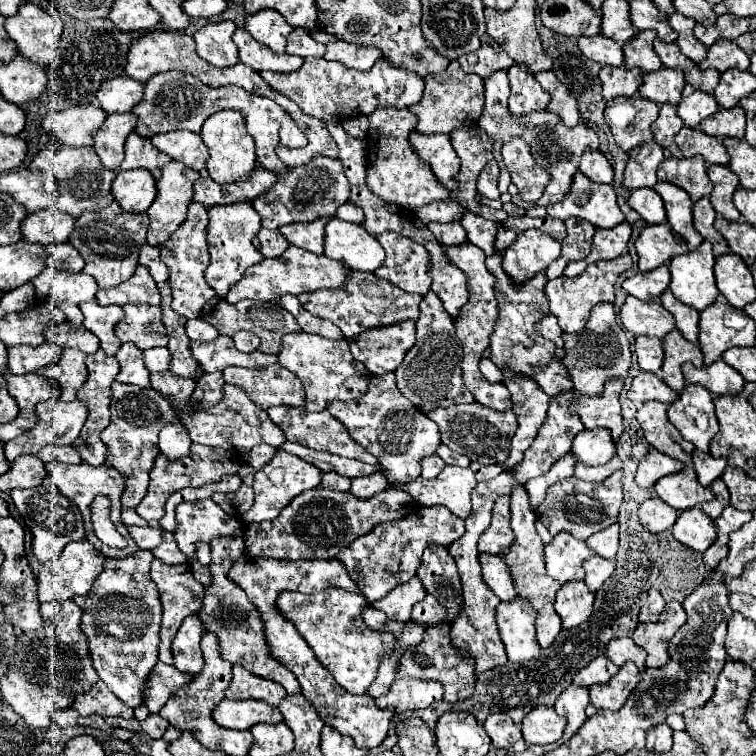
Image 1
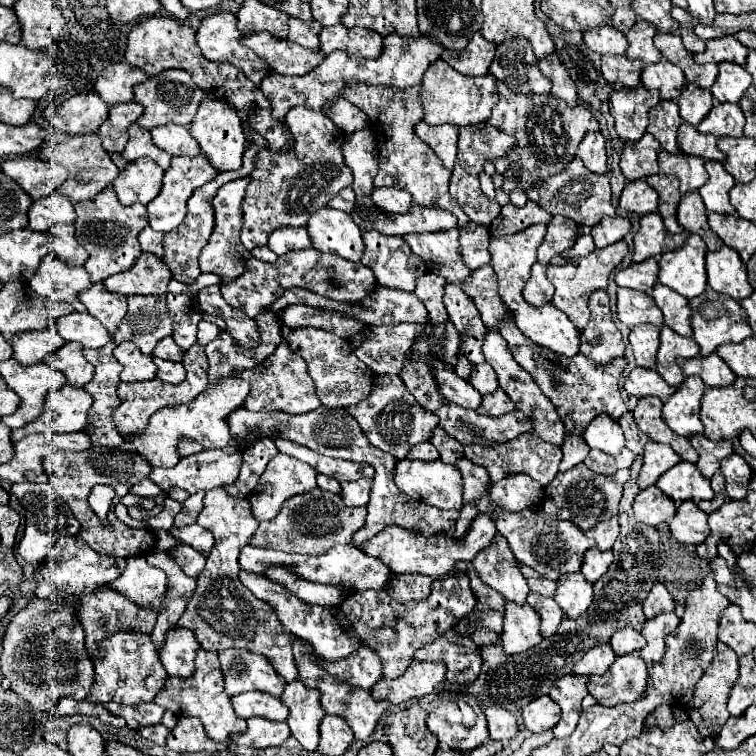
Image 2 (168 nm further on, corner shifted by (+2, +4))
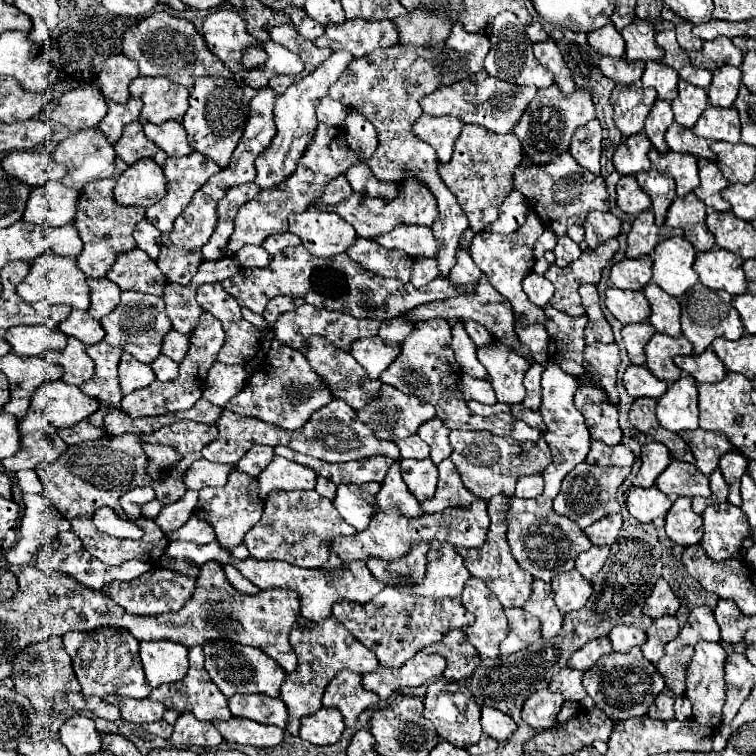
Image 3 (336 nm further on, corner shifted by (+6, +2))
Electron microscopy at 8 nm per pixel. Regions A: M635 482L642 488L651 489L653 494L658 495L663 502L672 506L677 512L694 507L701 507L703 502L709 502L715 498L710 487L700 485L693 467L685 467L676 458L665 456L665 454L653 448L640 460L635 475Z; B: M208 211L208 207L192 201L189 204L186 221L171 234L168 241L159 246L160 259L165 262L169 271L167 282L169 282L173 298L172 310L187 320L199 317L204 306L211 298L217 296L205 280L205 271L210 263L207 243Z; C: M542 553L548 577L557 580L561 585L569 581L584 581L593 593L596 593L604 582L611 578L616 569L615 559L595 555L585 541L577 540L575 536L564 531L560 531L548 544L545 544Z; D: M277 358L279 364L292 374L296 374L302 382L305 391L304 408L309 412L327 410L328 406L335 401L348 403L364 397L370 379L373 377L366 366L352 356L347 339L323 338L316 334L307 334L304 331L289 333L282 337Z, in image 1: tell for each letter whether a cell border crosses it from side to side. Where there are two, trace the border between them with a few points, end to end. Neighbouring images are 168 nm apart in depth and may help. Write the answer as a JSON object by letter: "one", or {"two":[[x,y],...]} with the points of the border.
{"A":{"two":[[684,467],[660,477],[652,486],[652,489]]},"B":"one","C":{"two":[[594,554],[582,563],[584,580]]},"D":"one"}

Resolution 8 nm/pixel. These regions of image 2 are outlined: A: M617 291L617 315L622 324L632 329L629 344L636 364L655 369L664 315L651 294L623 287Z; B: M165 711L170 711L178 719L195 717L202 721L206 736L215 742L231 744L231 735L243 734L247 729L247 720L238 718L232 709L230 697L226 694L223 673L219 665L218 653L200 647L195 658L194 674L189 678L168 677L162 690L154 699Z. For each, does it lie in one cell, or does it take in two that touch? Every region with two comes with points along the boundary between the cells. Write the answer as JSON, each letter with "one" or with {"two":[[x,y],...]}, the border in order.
{"A":{"two":[[631,328],[641,323],[650,323],[660,328]]},"B":"one"}

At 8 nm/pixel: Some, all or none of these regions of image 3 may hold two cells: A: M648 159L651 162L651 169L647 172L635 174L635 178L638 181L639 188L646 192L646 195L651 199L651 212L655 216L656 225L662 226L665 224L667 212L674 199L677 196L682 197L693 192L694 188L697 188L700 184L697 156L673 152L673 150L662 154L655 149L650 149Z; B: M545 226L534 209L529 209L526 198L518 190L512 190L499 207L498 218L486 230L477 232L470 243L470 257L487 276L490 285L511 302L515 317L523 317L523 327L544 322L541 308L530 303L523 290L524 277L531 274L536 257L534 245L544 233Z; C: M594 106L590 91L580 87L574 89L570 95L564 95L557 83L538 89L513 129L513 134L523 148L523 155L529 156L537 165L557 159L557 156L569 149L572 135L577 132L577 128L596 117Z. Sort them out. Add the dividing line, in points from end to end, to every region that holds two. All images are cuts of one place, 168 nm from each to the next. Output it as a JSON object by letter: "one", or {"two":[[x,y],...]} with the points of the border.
{"A":{"two":[[651,167],[654,166],[673,179],[677,195]]},"B":{"two":[[529,209],[525,213],[524,222],[511,233],[502,234],[486,230]]},"C":"one"}

